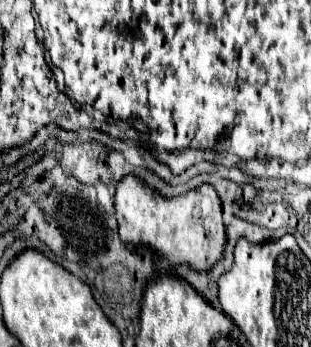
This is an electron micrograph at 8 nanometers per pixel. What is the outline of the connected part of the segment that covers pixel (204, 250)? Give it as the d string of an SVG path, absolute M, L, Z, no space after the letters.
M124 177L114 197L120 237L124 243L144 243L170 259L170 263L188 263L196 271L216 265L226 245L222 205L212 185L200 185L186 195L166 199L138 177Z

